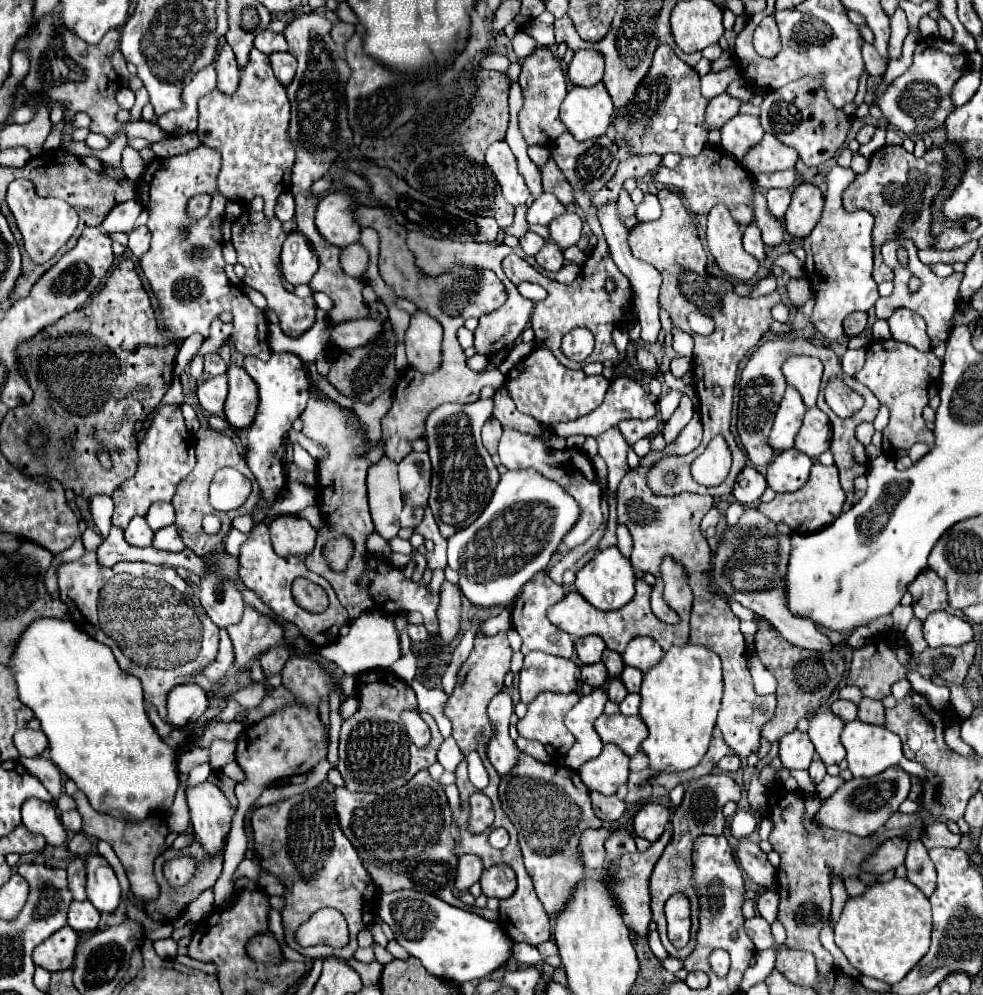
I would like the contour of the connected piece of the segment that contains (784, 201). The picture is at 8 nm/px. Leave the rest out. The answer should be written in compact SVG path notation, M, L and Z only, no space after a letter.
M774 188L774 190L768 190L766 192L766 200L768 200L768 210L776 216L776 218L784 218L788 206L790 206L790 190L780 190L780 188Z

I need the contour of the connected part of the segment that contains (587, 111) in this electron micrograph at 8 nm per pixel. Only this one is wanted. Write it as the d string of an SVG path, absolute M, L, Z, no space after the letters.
M602 82L592 88L570 88L560 108L564 126L580 142L606 134L612 114L614 106Z

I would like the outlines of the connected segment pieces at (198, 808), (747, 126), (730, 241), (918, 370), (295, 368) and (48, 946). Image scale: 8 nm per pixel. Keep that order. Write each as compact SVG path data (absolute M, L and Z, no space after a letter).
M210 782L188 788L186 798L194 836L198 838L206 854L212 858L228 840L230 824L236 810L230 808L228 798L222 794L222 790L218 790L218 786Z
M736 114L722 126L722 148L736 156L738 162L744 158L744 154L762 140L764 130L758 122L758 116L748 116L748 114Z
M718 204L708 212L706 240L720 270L740 282L754 278L758 260L742 248L742 226L734 222L730 210Z
M894 340L874 342L866 348L866 364L854 378L868 386L882 404L888 404L890 422L882 434L892 448L910 450L910 446L916 442L926 442L928 446L934 444L934 434L932 430L926 430L926 422L922 418L922 410L930 400L930 392L932 396L938 394L940 360L932 350L920 352L914 346Z
M286 352L272 354L272 358L266 362L260 358L254 358L254 356L246 356L242 368L258 384L258 394L260 394L260 406L258 406L256 420L246 430L248 432L246 434L246 438L248 438L246 462L260 484L262 496L268 502L274 502L286 484L286 476L284 476L284 468L282 468L284 462L278 460L274 452L278 446L284 444L284 436L292 428L292 422L296 418L300 418L300 414L304 412L306 402L310 398L310 390L308 390L310 380L302 368L302 360L296 354L286 354Z
M64 926L34 950L34 964L46 968L48 972L60 972L70 968L76 952L76 942L78 934L70 930L70 926Z

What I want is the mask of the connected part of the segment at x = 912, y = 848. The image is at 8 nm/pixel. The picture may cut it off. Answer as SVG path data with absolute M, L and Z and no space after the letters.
M914 840L908 844L906 852L906 880L918 886L924 896L930 896L936 890L936 870L928 858L928 850L922 840Z

